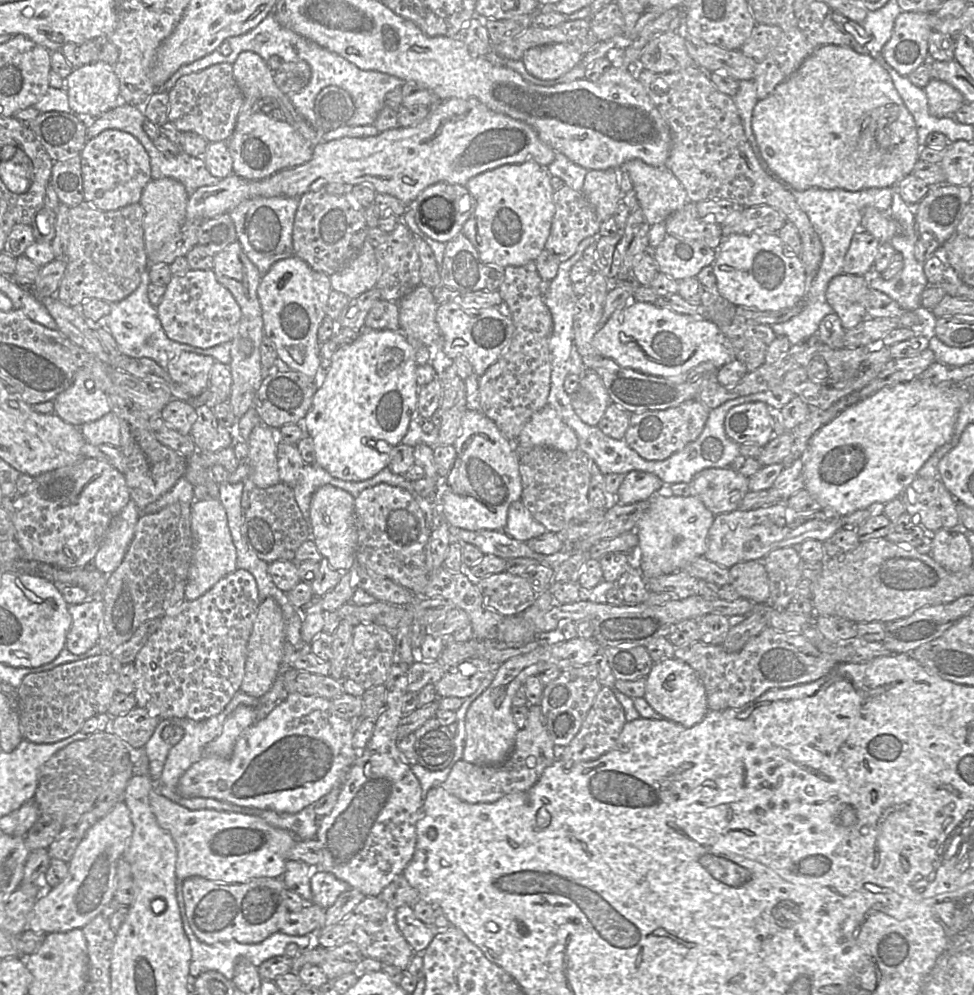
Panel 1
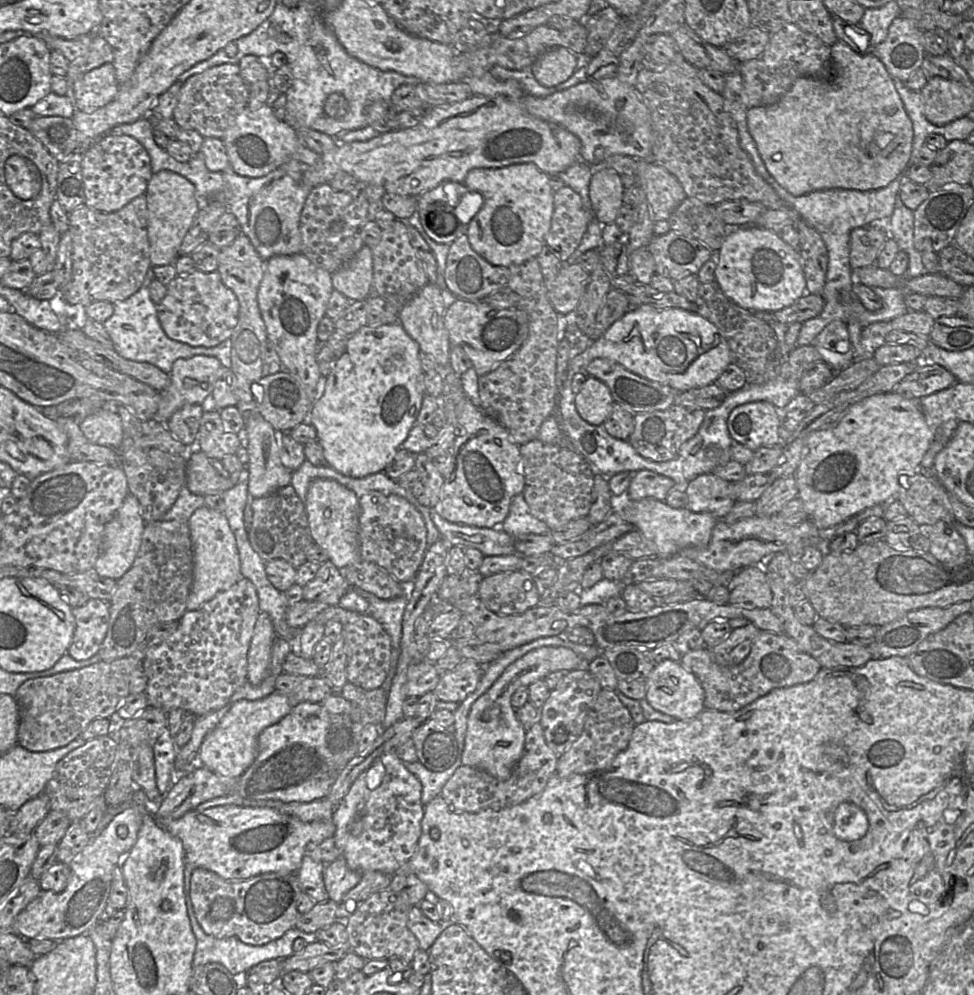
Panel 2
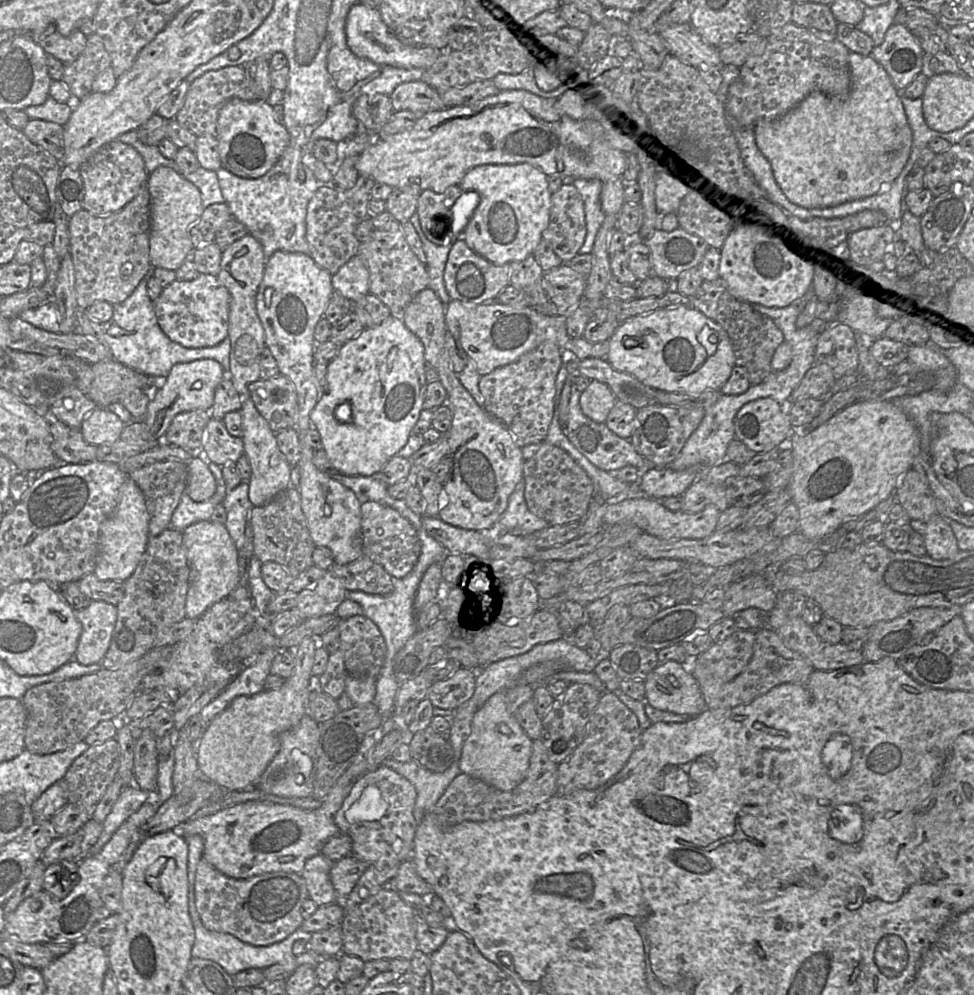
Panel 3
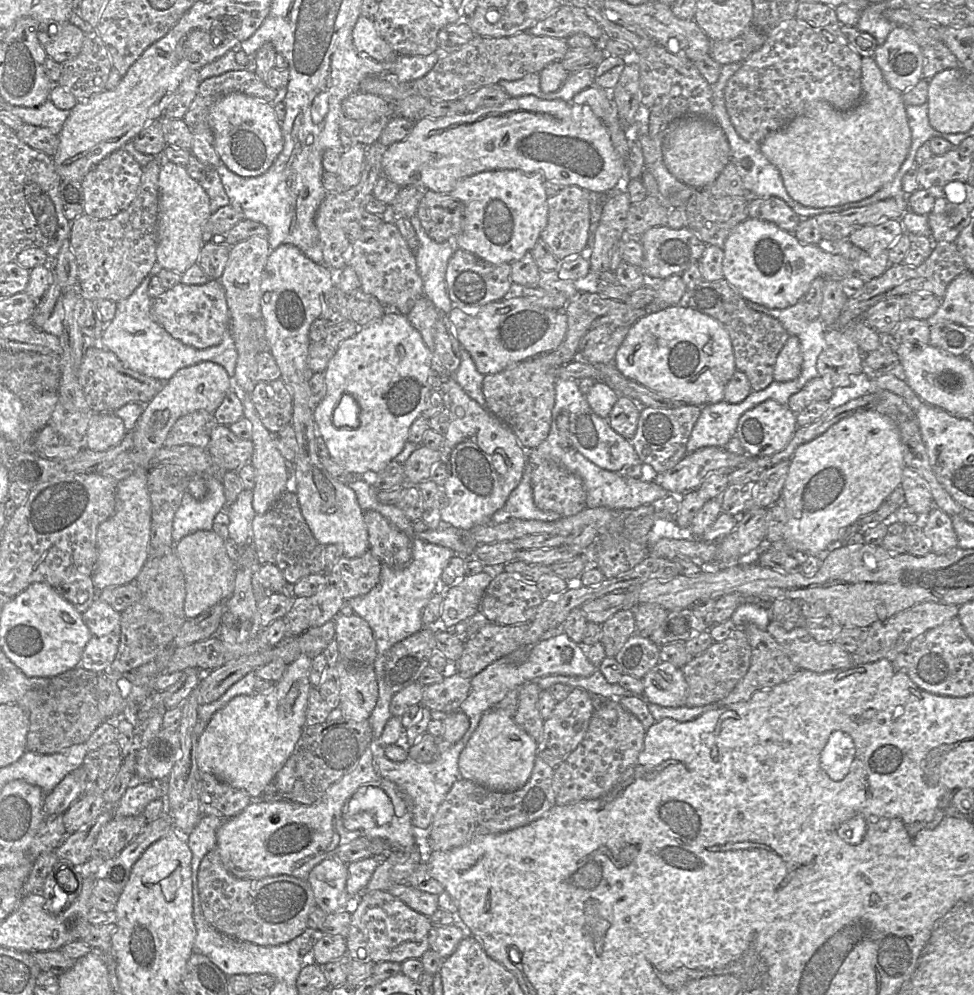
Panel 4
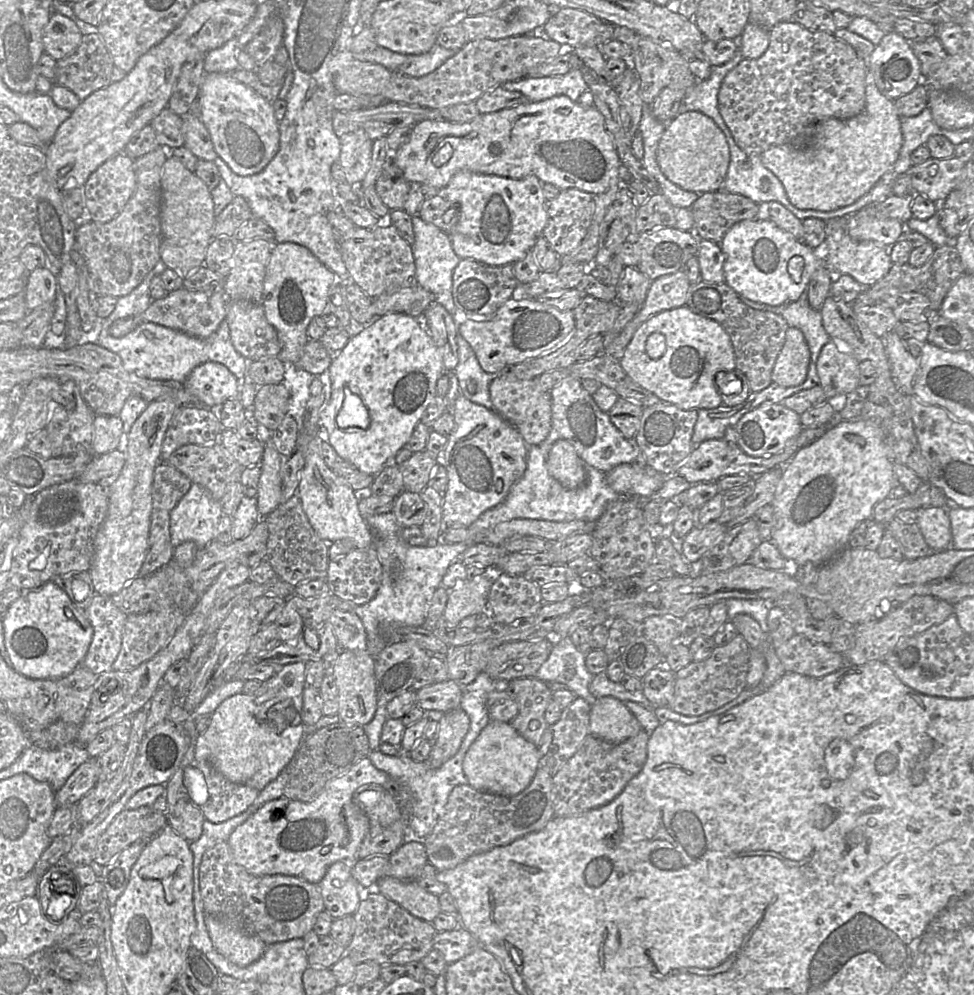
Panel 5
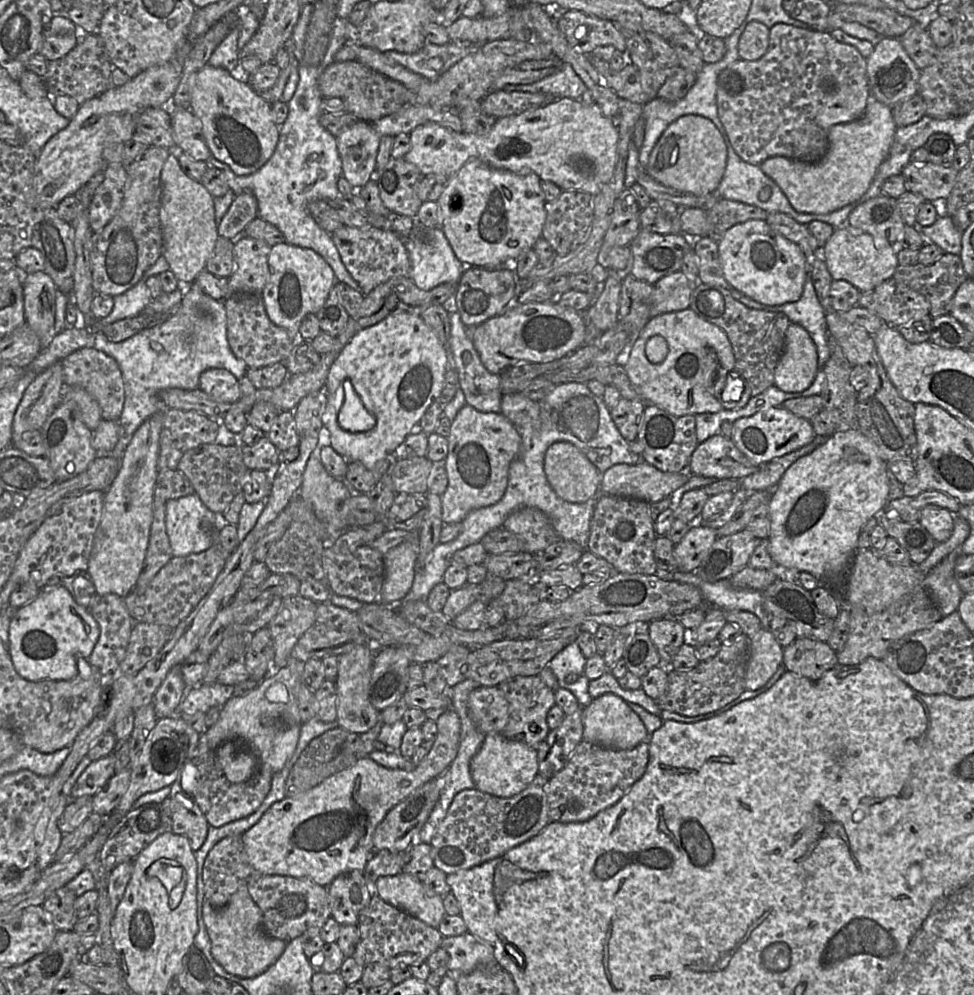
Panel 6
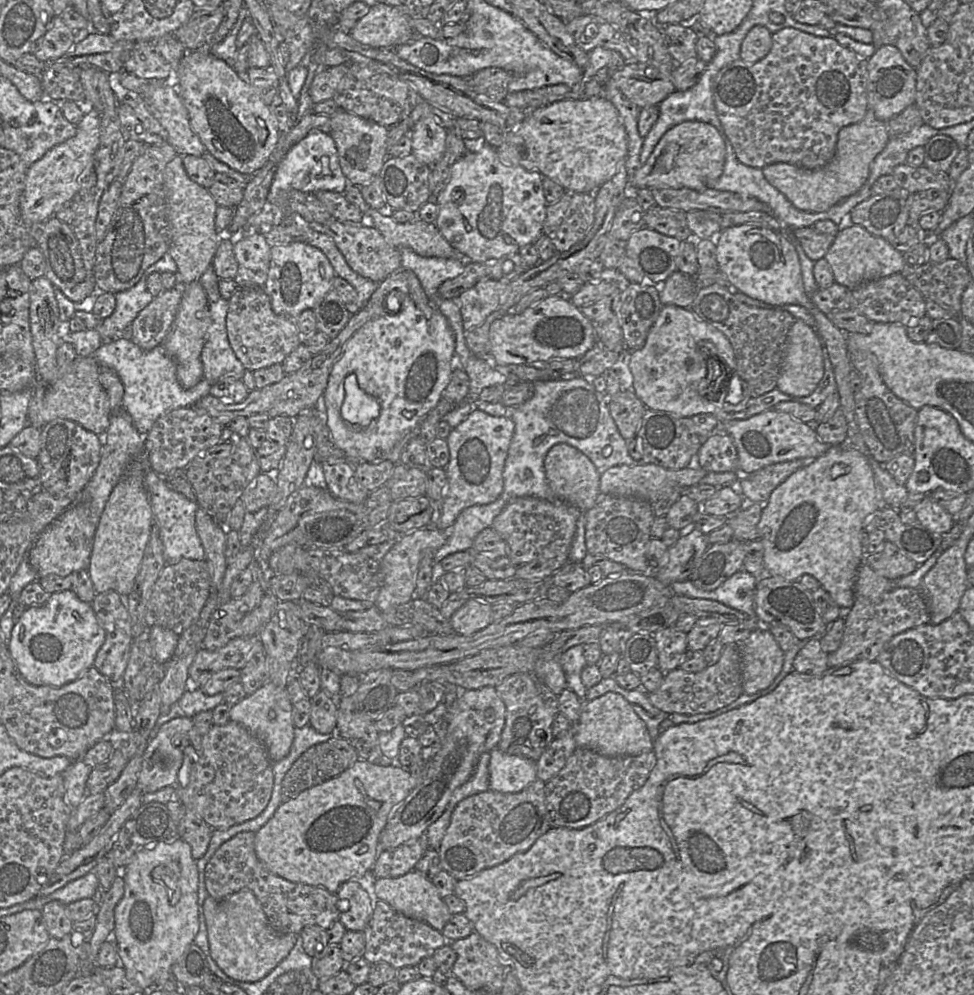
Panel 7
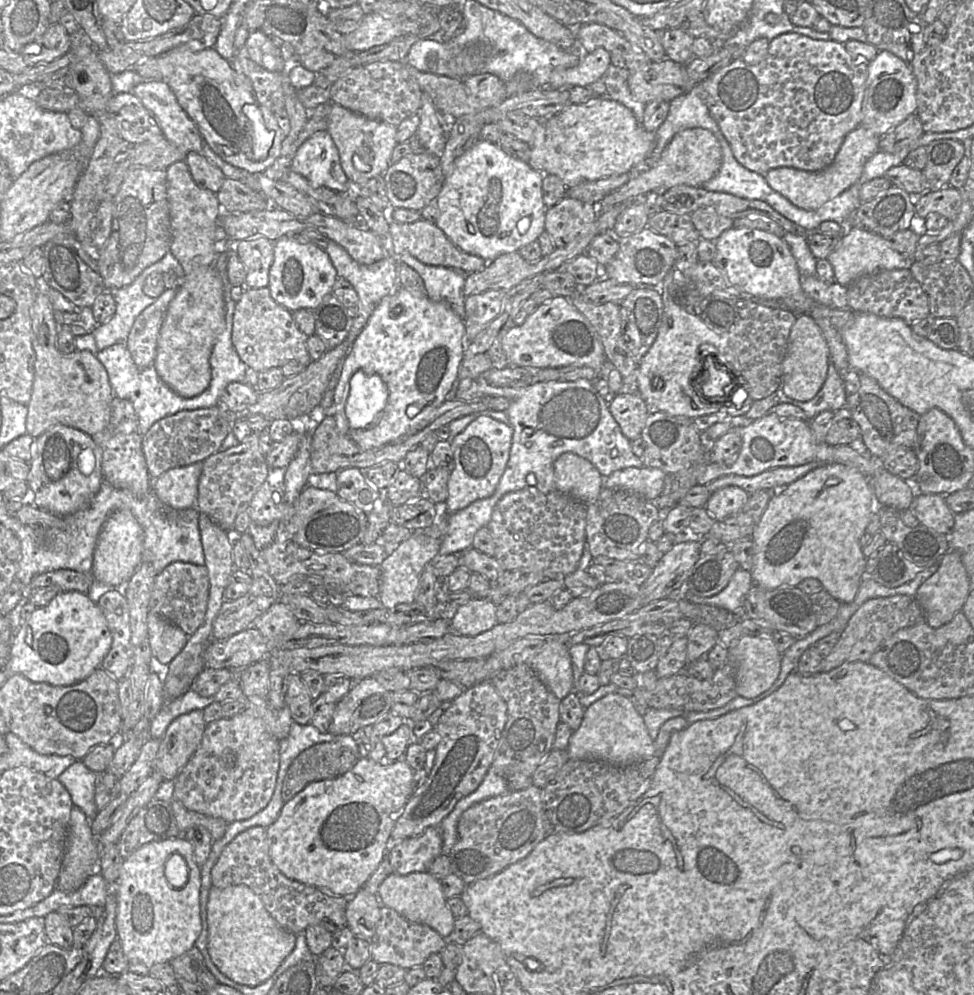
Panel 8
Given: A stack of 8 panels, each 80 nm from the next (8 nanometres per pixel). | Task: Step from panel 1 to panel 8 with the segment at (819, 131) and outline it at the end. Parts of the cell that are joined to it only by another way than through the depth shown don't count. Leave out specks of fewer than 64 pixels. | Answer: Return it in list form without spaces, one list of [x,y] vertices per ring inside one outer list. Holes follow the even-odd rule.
[[[858,126],[844,138],[830,165],[820,171],[805,171],[793,167],[770,169],[765,174],[767,184],[795,206],[814,210],[834,199],[854,184],[862,173],[865,162],[878,150],[880,137],[868,129]]]

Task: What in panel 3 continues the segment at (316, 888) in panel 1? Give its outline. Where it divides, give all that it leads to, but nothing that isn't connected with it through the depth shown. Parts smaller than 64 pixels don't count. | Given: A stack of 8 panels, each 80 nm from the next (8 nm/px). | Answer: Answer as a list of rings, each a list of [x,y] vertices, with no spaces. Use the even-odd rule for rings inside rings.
[[[348,856],[334,862],[330,871],[330,879],[338,901],[342,901],[348,896],[368,866],[368,863],[354,856]]]

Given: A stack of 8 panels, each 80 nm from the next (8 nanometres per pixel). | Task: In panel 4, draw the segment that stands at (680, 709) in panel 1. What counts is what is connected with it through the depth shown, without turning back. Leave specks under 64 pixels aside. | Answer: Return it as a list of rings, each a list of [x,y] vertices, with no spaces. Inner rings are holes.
[[[659,662],[642,679],[648,702],[671,708],[685,705],[688,685],[680,668]]]

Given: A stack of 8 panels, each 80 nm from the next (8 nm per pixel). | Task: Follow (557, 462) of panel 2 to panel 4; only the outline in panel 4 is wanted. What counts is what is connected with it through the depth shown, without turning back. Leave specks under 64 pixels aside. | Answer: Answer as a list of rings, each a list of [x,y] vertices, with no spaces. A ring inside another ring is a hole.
[[[527,451],[527,463],[531,465],[531,487],[535,505],[562,517],[574,516],[583,511],[586,508],[587,493],[582,479],[550,459],[533,465],[529,462],[529,453]]]

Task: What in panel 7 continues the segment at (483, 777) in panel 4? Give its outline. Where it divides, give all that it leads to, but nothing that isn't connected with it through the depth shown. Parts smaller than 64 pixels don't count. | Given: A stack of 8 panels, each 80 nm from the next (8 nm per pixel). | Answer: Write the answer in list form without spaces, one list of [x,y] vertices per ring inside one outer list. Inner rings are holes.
[[[498,747],[489,752],[489,789],[499,793],[517,793],[537,778],[537,761],[510,755]]]

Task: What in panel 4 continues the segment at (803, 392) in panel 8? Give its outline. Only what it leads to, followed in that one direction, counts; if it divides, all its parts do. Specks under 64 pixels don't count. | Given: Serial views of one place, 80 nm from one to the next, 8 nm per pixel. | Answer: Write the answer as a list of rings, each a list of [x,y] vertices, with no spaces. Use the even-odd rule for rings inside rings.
[[[789,335],[784,346],[777,355],[773,379],[779,382],[787,382],[796,379],[800,373],[803,356],[798,337]]]

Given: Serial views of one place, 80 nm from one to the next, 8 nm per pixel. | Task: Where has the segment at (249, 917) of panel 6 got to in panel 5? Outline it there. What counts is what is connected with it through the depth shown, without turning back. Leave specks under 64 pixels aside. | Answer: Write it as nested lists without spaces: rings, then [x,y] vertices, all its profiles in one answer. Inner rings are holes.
[[[205,914],[205,924],[216,951],[239,967],[257,961],[268,947],[259,937],[217,917]]]

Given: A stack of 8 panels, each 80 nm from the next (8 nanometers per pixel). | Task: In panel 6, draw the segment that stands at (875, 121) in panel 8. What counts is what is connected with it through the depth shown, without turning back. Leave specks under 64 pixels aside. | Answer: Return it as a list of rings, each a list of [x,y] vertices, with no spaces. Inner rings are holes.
[[[883,37],[867,57],[869,93],[881,103],[894,105],[918,93],[921,70],[915,65],[896,37]]]

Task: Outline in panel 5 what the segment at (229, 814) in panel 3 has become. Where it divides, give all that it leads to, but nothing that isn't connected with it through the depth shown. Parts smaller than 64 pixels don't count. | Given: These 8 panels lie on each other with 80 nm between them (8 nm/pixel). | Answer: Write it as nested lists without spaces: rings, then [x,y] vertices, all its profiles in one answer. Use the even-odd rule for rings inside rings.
[[[367,756],[344,774],[328,781],[320,794],[310,802],[281,797],[265,803],[229,836],[227,843],[235,862],[256,876],[296,876],[317,885],[334,862],[344,861],[353,865],[357,860],[357,850],[370,829],[369,819],[355,800],[355,795],[366,790],[362,787],[369,785],[391,788],[395,792],[388,774],[378,770]]]

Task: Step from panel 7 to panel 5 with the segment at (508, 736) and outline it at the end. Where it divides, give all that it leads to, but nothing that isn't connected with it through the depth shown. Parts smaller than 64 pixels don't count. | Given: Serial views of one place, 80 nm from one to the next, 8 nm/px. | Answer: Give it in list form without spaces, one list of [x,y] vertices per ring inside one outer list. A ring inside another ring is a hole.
[[[523,677],[514,679],[509,682],[508,690],[518,704],[518,714],[509,723],[510,725],[526,740],[536,745],[538,748],[540,746],[540,740],[549,726],[545,721],[545,710],[552,700],[552,692],[549,689],[547,683],[542,680],[536,679],[534,677]],[[531,720],[537,720],[539,722],[539,727],[536,730],[531,730],[529,728],[529,722]]]

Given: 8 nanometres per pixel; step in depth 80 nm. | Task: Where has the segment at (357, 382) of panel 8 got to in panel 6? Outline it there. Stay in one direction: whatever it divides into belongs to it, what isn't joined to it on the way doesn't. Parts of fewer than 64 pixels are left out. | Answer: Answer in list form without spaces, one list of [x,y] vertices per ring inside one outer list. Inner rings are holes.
[[[349,379],[344,380],[344,401],[338,413],[338,424],[349,432],[366,432],[376,424],[374,415],[365,408]]]

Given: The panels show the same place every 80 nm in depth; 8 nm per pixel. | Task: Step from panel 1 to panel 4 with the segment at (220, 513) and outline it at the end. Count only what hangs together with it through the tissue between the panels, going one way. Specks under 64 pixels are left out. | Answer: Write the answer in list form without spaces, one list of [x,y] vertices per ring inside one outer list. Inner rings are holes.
[[[199,530],[183,537],[174,545],[185,580],[183,604],[186,619],[196,618],[230,597],[234,589],[236,564],[227,552],[227,542],[213,530]]]

